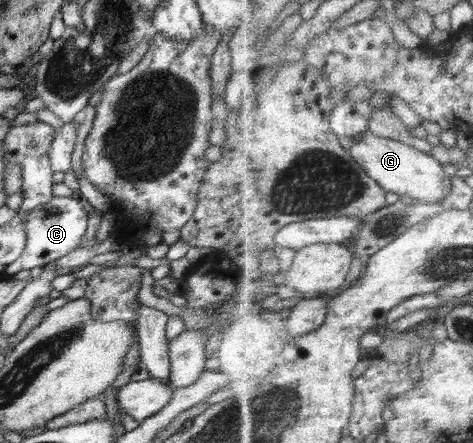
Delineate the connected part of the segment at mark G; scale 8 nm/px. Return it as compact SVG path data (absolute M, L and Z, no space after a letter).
M372 130L363 133L348 145L352 155L364 169L379 181L384 189L397 193L400 196L411 196L415 200L429 202L442 201L453 190L453 177L446 174L445 165L432 154L423 152L406 142L380 137Z

